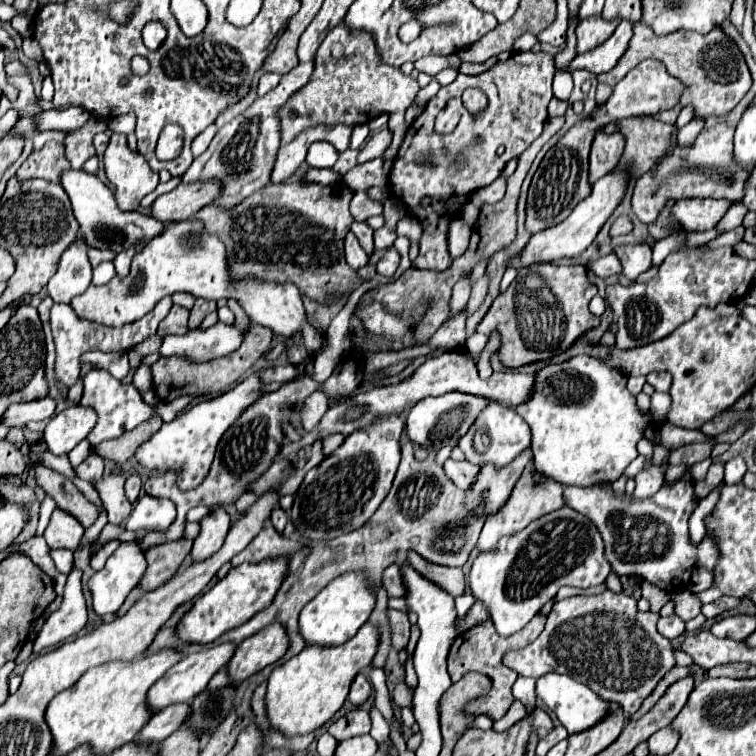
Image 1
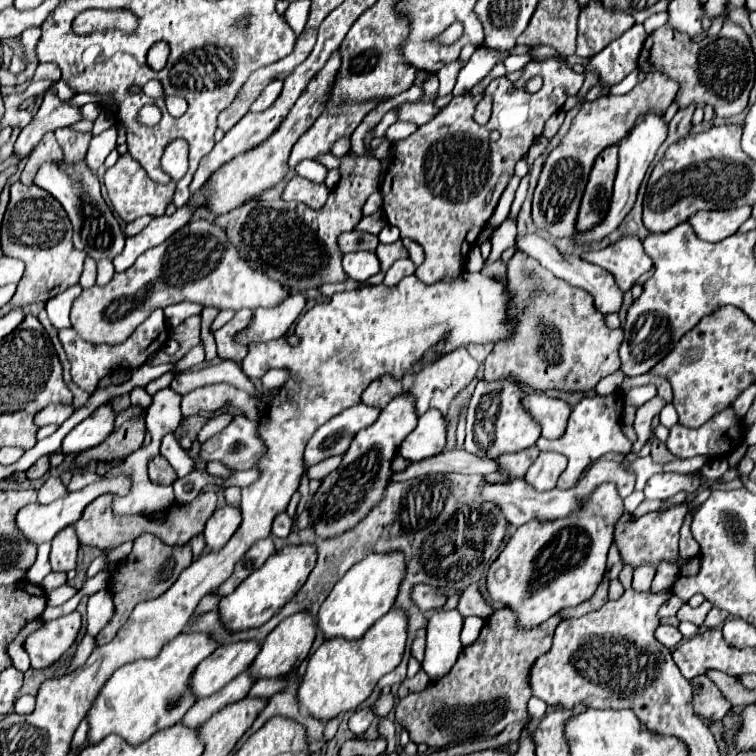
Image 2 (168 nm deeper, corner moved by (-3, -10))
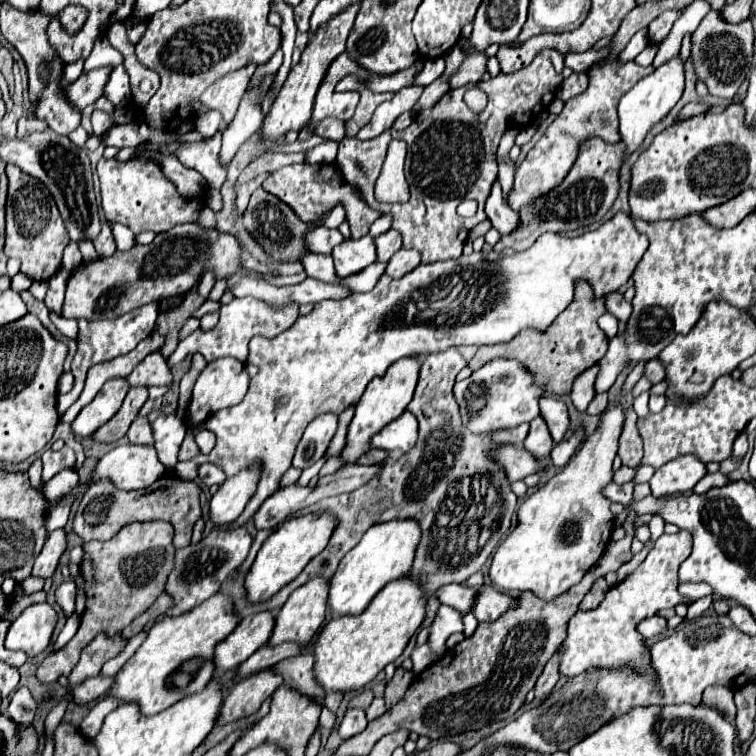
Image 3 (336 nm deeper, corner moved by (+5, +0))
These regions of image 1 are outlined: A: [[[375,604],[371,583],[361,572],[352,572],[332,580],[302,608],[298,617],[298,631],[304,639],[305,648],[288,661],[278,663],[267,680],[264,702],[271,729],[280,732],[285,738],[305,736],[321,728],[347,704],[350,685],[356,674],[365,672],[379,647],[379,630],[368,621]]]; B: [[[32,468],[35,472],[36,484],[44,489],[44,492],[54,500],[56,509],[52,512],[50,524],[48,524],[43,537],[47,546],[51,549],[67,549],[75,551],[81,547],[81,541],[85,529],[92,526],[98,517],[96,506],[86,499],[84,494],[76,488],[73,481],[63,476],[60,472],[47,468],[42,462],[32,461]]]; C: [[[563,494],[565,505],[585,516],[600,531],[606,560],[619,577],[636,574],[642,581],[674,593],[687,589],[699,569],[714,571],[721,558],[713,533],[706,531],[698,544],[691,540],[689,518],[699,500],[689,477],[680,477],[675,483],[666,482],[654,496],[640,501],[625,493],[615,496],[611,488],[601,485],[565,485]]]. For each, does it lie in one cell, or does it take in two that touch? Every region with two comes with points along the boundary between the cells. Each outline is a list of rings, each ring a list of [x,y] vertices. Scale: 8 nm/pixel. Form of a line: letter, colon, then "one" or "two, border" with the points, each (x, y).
A: two, border (367, 621), (351, 637), (338, 645), (305, 646)
B: two, border (56, 507), (63, 511), (68, 511), (85, 528)
C: one

